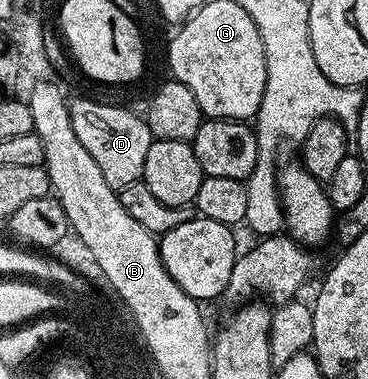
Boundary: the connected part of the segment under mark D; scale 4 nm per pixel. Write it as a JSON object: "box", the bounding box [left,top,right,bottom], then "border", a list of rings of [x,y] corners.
{"box":[69,99,155,186],"border":[[[75,99],[70,103],[69,113],[79,142],[83,142],[83,146],[87,146],[87,154],[99,162],[99,170],[103,170],[103,178],[107,178],[109,184],[120,186],[141,179],[143,162],[147,162],[147,150],[155,139],[144,115],[136,116],[117,104]]]}

